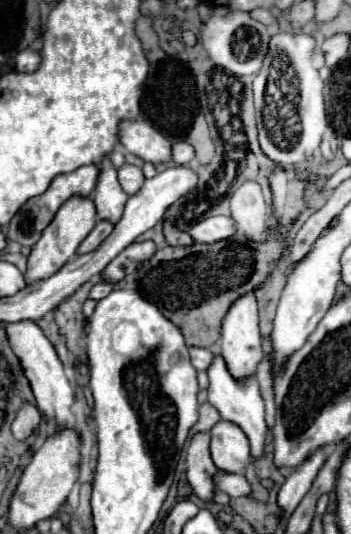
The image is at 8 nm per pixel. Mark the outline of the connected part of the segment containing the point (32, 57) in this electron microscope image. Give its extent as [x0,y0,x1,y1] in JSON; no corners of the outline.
[16,50,40,72]

